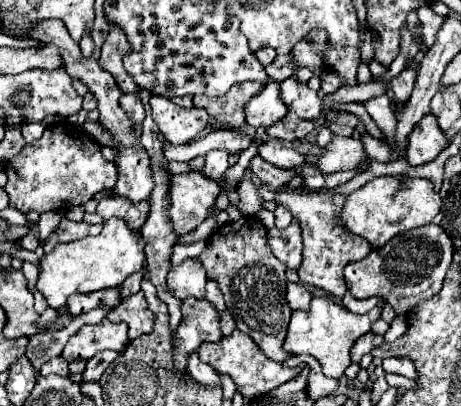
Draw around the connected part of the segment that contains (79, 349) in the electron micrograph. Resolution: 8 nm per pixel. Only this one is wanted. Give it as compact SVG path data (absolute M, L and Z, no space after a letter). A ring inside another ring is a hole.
M103 318L99 324L85 324L79 332L75 332L67 346L63 348L63 358L67 362L89 360L101 350L117 350L121 352L127 344L127 324L111 322Z

